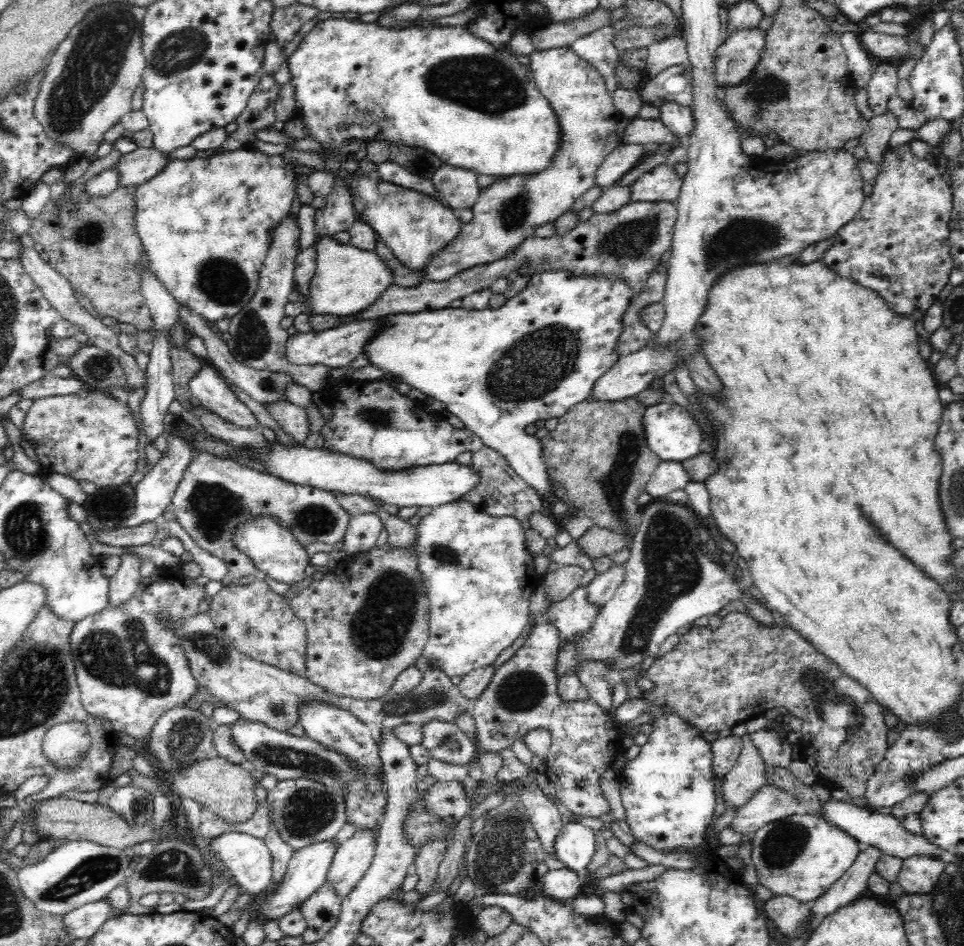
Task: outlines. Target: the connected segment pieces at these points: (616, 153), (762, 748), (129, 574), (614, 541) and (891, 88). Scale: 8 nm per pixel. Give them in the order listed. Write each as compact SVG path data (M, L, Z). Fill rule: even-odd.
M620 142L608 156L604 162L600 163L595 172L595 186L599 188L612 187L622 174L626 174L628 170L634 168L634 164L638 164L638 160L642 158L642 154L646 152L645 146L624 144Z
M770 728L755 731L750 737L765 764L769 764L770 768L785 768L794 760L792 737L786 737Z
M134 554L121 556L117 573L109 578L108 607L122 607L136 594L141 583L140 563L141 560Z
M594 525L576 540L576 544L580 551L593 561L620 552L626 547L626 537Z
M898 61L880 63L874 70L866 86L868 102L874 115L889 112L888 101L896 94L898 84Z

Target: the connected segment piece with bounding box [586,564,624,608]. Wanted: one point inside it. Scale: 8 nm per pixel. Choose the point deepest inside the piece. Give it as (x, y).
(600, 590)

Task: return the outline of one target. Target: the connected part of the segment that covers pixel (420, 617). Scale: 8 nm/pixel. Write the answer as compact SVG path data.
M372 547L370 550L363 553L356 553L347 555L344 561L338 566L331 569L324 575L318 576L306 589L301 590L296 596L289 600L290 609L292 613L304 623L306 629L306 654L305 672L302 676L310 683L322 687L322 689L338 695L338 697L354 698L360 701L371 701L377 698L382 698L388 691L390 691L393 682L398 678L402 672L406 671L410 666L415 664L418 656L422 655L422 648L426 646L428 640L428 597L426 597L426 589L424 589L424 581L420 571L417 569L418 561L416 561L416 553L414 551L406 551L406 549L386 549Z

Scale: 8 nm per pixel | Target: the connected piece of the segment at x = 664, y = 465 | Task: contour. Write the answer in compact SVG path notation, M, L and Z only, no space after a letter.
M660 462L649 478L645 491L654 500L666 498L666 494L673 490L680 490L686 486L688 475L682 464L676 462Z

